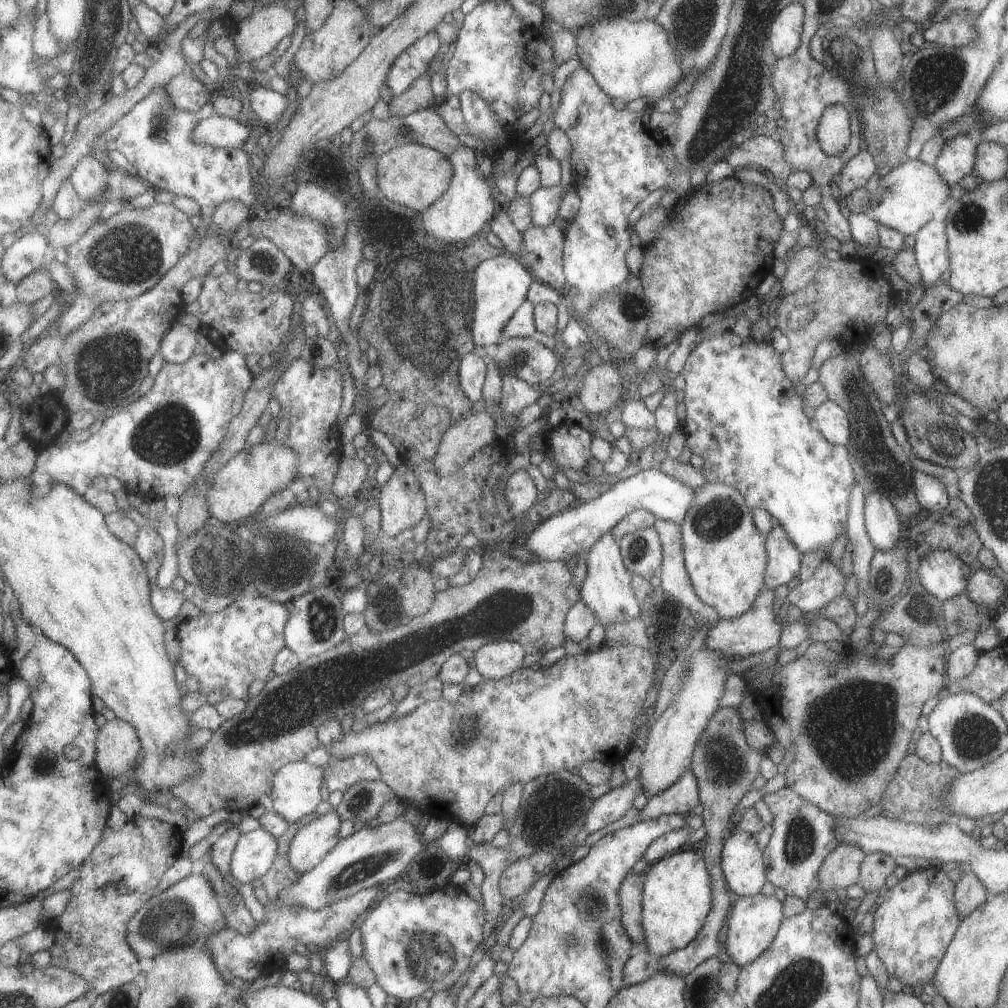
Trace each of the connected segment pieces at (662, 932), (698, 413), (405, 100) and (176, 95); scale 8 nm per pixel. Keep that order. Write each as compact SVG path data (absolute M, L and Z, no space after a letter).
M683 848L647 868L643 888L643 950L659 956L671 956L687 944L695 942L711 908L715 904L715 890L711 890L711 870L703 856Z
M717 334L705 342L699 342L687 358L685 370L685 406L687 418L683 422L683 434L691 454L705 460L703 474L713 484L725 484L737 494L743 494L749 508L765 510L783 528L791 544L803 554L815 548L827 548L835 536L843 534L843 518L847 508L849 488L855 486L853 470L847 460L845 446L827 444L807 424L809 418L801 412L801 398L795 394L795 386L787 380L781 368L781 356L765 342L751 342L737 338L735 334Z
M421 76L411 88L407 88L407 92L403 92L403 96L395 96L389 104L391 116L395 118L407 118L415 112L427 110L435 106L435 98L433 98L433 90L431 90L431 76Z
M187 72L171 78L163 88L171 106L179 112L197 112L203 106L211 104L211 88L203 86L199 80L193 80L187 76Z

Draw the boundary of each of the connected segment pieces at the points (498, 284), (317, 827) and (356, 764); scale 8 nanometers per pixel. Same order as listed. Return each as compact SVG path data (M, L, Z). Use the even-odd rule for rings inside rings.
M497 256L483 262L475 270L475 284L471 286L471 292L475 294L475 312L471 314L471 338L475 348L485 348L491 344L497 346L501 332L507 328L507 324L511 324L511 316L523 308L523 302L531 292L531 284L535 284L535 278L515 256Z
M331 808L329 812L315 818L309 826L301 828L299 834L291 842L291 864L299 868L299 872L315 872L327 856L335 850L335 846L341 842L339 828L341 828L341 814L337 808Z
M355 756L337 766L325 766L323 776L331 792L347 792L353 784L361 780L381 780L381 772L371 756Z

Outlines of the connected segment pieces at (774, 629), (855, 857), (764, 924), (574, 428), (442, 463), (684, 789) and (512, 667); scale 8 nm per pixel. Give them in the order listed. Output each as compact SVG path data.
M767 586L763 588L763 592L759 592L759 598L755 600L755 608L751 608L751 612L745 612L735 620L721 620L715 632L711 632L711 640L707 640L707 644L711 644L711 648L727 652L729 656L737 656L739 660L775 648L779 644L779 636L785 626L779 624L779 618L773 612L773 604L775 604L775 588Z
M851 842L837 844L829 856L819 866L817 874L817 890L831 892L833 888L849 888L857 884L859 876L859 862L865 858L863 850Z
M749 896L749 898L735 898L729 906L729 912L725 916L725 932L723 932L723 952L729 958L731 964L735 964L739 970L751 964L751 960L757 960L771 948L771 940L775 940L775 932L779 932L779 924L783 924L781 904L775 896Z
M569 420L565 424L559 424L549 434L549 448L553 456L539 464L539 472L545 478L551 478L557 468L573 468L583 472L589 458L593 458L591 444L593 436L581 426L571 424Z
M489 408L467 412L467 416L447 432L441 442L435 466L441 476L457 472L477 450L497 440L497 424Z
M687 768L687 772L667 788L667 792L659 792L649 800L641 816L643 822L659 820L661 816L685 816L687 812L691 814L697 804L701 804L701 786L695 770Z
M495 640L487 646L483 646L475 654L475 668L485 680L503 680L519 668L523 668L523 660L527 656L527 650L519 642L511 640Z

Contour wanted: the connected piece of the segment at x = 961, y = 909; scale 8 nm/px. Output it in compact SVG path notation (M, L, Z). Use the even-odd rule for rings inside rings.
M967 872L963 874L957 884L955 884L955 908L961 916L961 920L973 910L973 908L979 908L979 904L983 904L983 900L987 898L989 894L985 892L985 886L983 882L973 874L973 872Z

